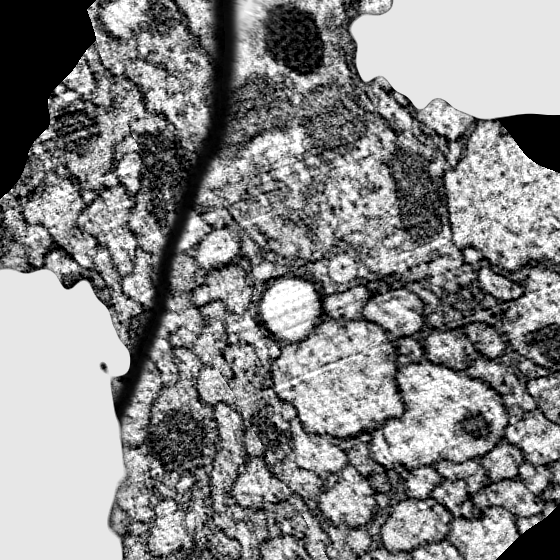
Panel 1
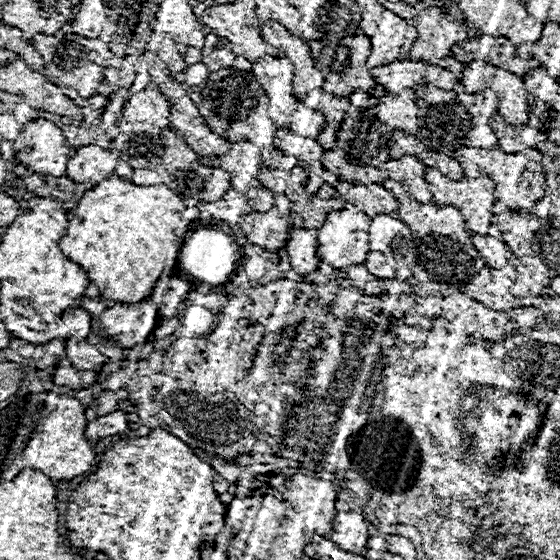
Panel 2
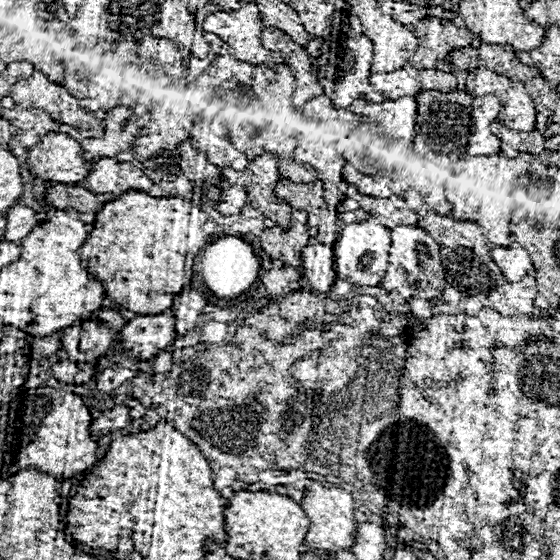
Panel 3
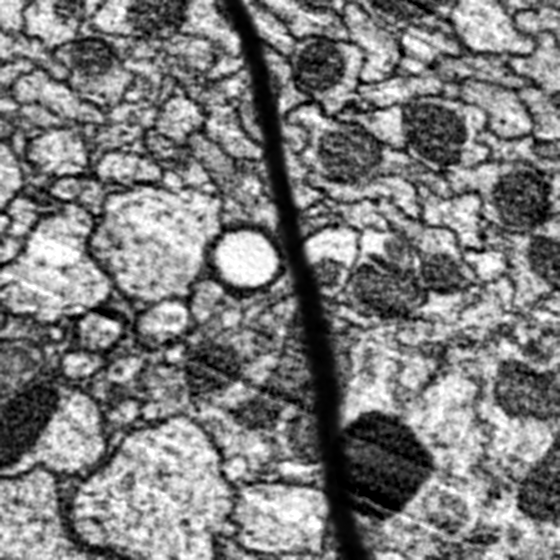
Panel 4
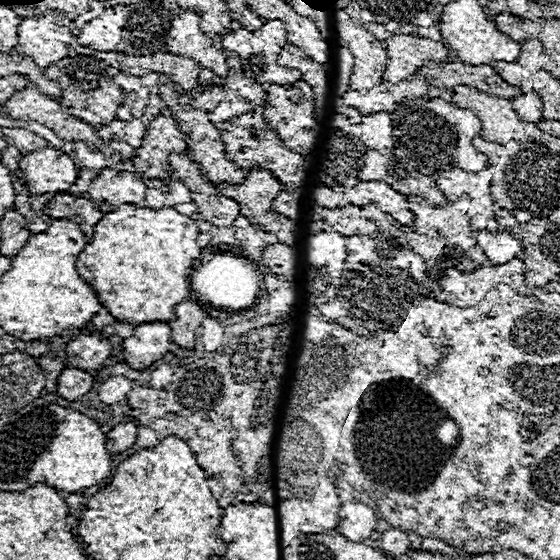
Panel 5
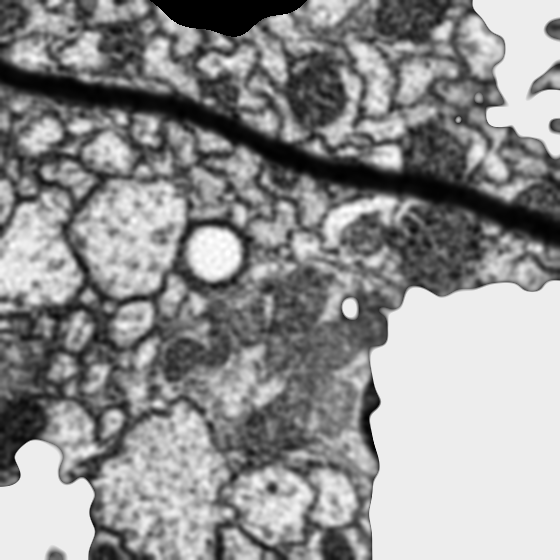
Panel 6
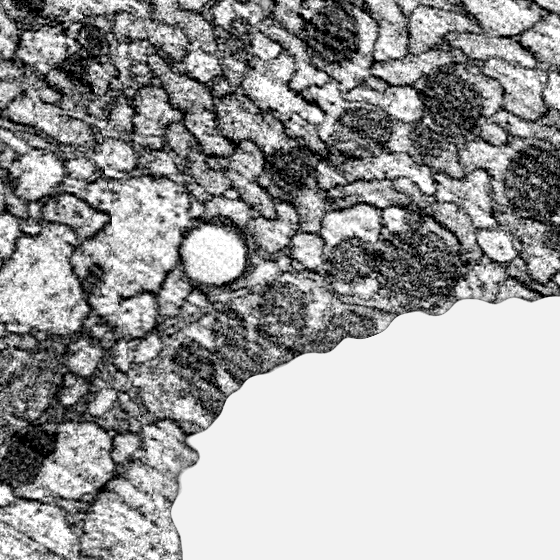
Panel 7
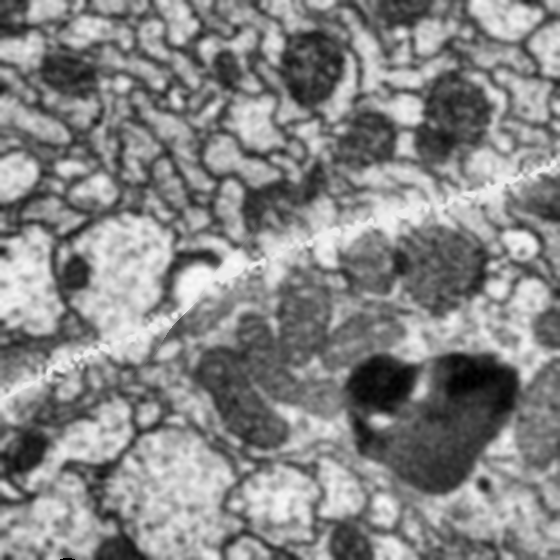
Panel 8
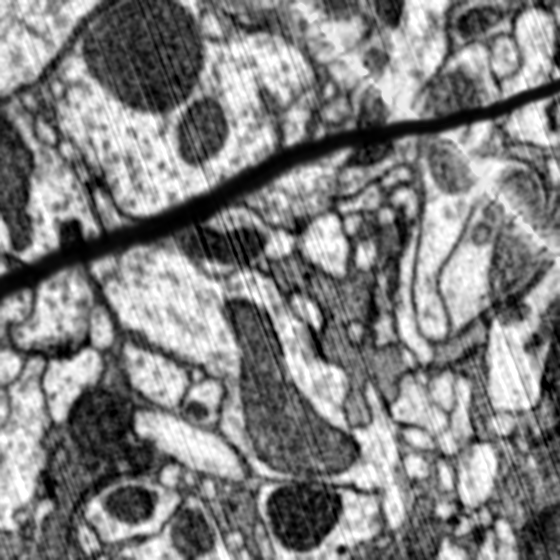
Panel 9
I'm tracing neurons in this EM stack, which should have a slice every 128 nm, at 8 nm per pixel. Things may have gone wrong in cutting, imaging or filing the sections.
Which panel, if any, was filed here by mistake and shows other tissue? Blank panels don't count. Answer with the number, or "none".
9

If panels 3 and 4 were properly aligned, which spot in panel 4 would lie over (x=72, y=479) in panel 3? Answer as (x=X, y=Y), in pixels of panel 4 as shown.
(x=70, y=474)

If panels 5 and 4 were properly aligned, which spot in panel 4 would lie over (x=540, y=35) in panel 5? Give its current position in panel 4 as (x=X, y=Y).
(x=553, y=27)

